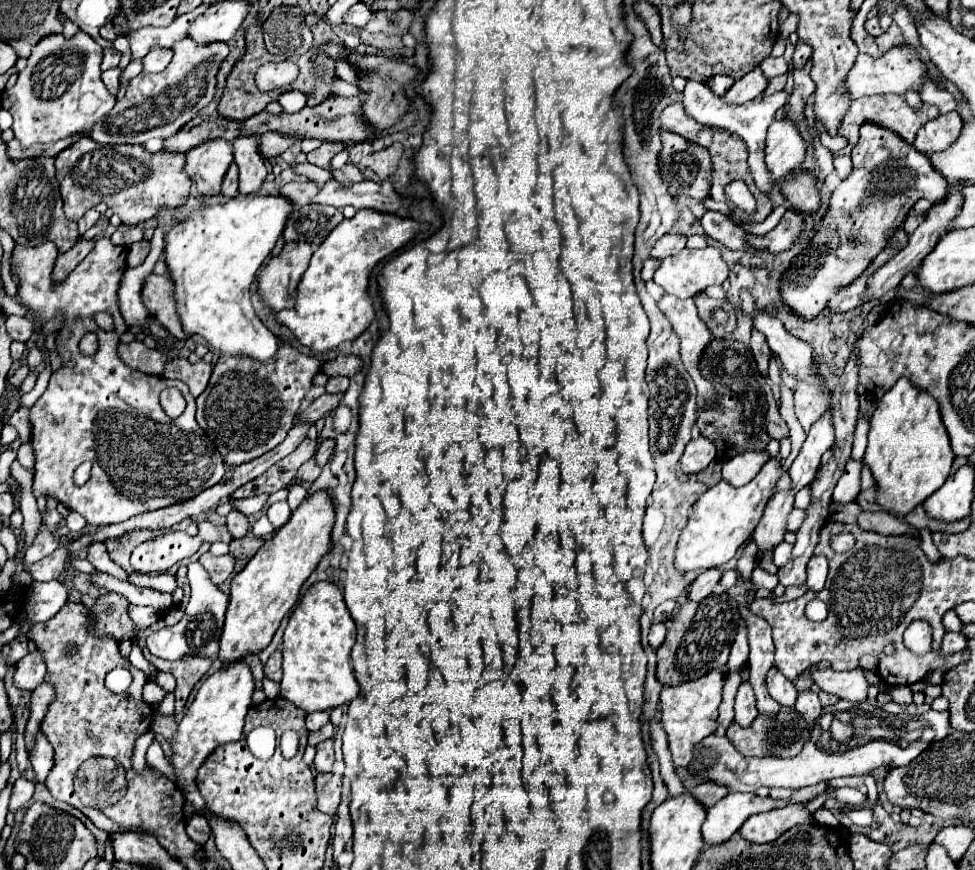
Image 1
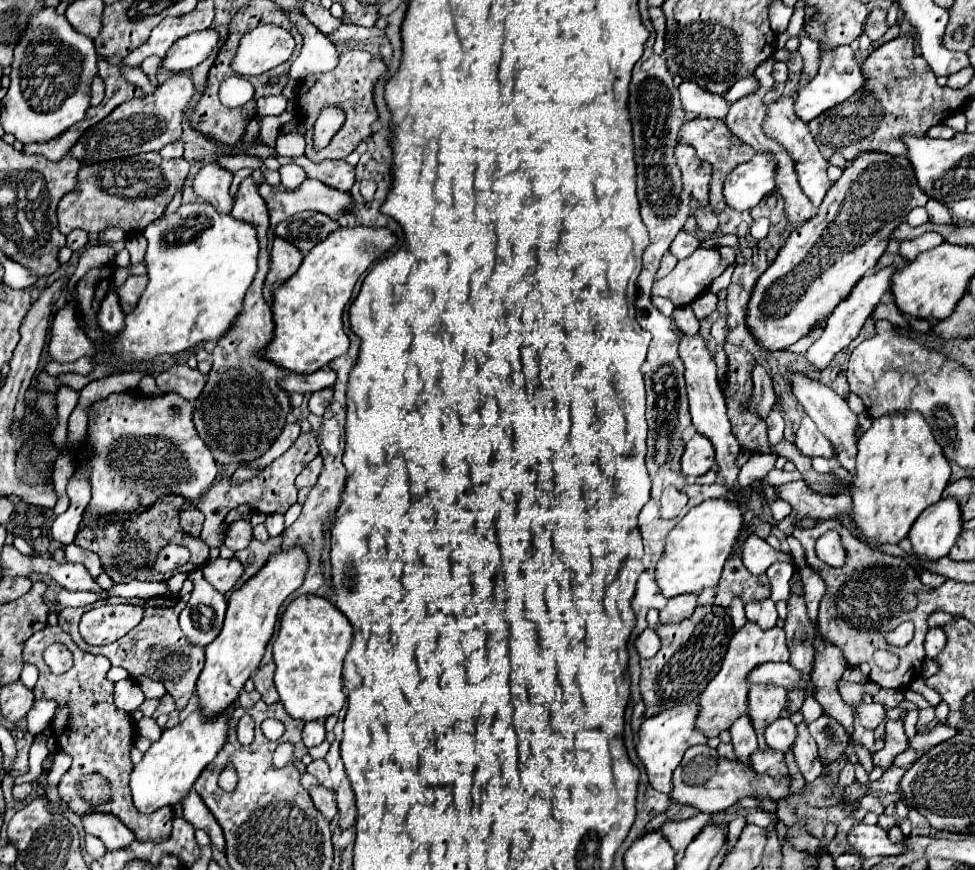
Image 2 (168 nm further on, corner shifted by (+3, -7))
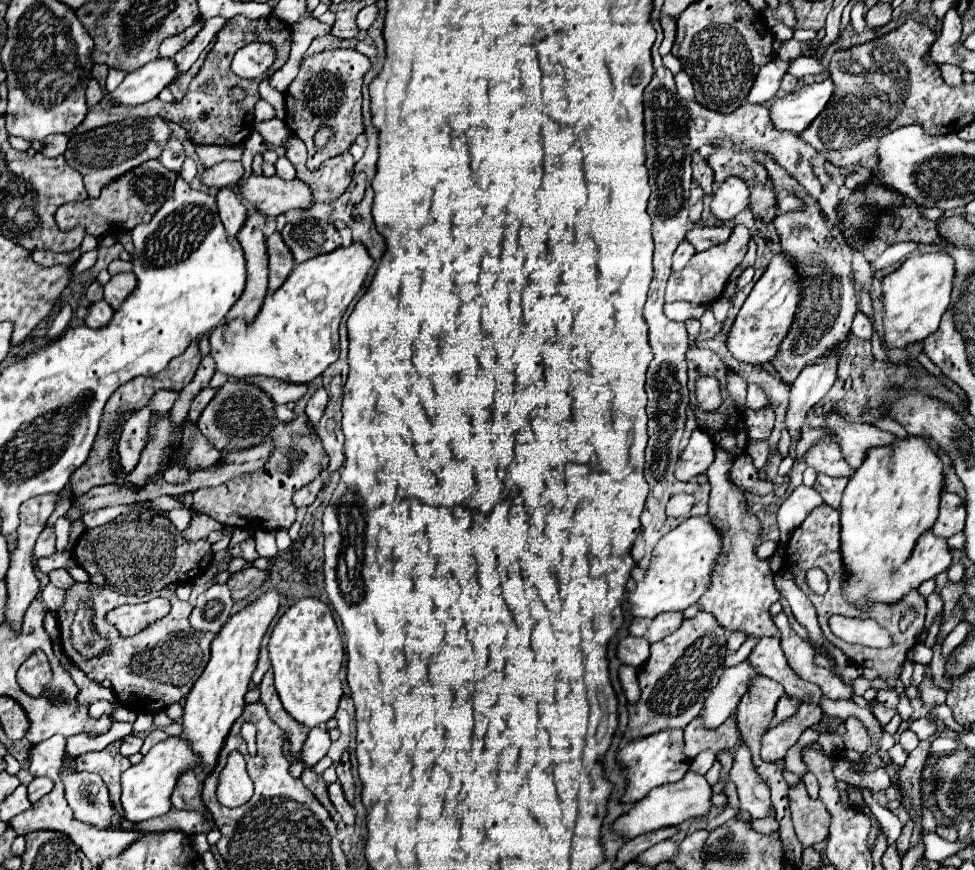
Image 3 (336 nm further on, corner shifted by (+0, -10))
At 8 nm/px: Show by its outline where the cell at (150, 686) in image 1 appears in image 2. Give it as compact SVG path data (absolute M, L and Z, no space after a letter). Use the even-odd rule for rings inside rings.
M130 679L118 681L114 685L114 705L116 705L116 709L130 713L130 711L136 711L142 701L144 701L142 689L138 685L132 685Z

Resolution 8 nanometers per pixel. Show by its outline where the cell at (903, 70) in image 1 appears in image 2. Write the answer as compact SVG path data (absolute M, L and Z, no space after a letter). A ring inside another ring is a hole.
M836 47L822 51L822 65L814 79L810 79L796 95L794 95L794 109L802 121L816 119L822 111L846 101L864 85L864 77L860 73L860 63L854 59L854 51L850 47Z

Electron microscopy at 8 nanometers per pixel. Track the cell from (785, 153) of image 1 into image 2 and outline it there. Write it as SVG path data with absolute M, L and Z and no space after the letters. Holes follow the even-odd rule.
M756 153L752 161L738 165L726 179L724 179L724 199L730 209L746 211L754 205L758 205L766 195L774 191L774 175L776 175L776 163L770 153Z

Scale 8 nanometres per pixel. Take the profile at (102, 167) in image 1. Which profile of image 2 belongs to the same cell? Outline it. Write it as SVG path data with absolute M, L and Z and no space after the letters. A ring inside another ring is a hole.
M142 153L88 167L82 165L78 173L80 193L68 193L58 203L60 231L68 235L74 229L94 233L108 227L120 227L126 233L140 233L164 213L174 193L184 185L188 167L190 163L186 159L162 159L160 153Z

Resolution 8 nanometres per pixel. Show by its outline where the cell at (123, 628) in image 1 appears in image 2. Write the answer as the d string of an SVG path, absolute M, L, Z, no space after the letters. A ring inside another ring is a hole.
M152 597L152 599L144 599L144 621L132 629L126 637L122 637L120 641L114 641L112 645L106 647L94 647L88 645L78 631L78 623L82 613L88 607L68 607L64 609L58 619L60 619L60 627L72 635L72 639L80 645L80 649L88 651L88 653L96 653L96 655L104 655L110 659L112 665L116 667L124 667L130 675L132 681L138 681L142 675L152 677L154 681L162 681L166 687L166 693L174 699L176 709L182 711L188 703L188 699L194 695L194 687L196 687L196 679L204 667L204 647L200 645L192 645L190 641L186 641L180 625L178 625L178 615L180 611L186 607L186 603L180 597Z

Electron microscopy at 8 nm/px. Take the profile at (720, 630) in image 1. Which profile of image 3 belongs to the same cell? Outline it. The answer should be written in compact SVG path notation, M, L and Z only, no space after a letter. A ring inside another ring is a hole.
M699 612L695 618L683 622L679 630L667 638L651 644L651 656L647 666L639 668L639 688L641 698L635 706L629 706L629 726L625 730L625 740L643 738L663 728L685 728L701 710L705 698L711 694L725 670L725 650L727 632L715 616Z

